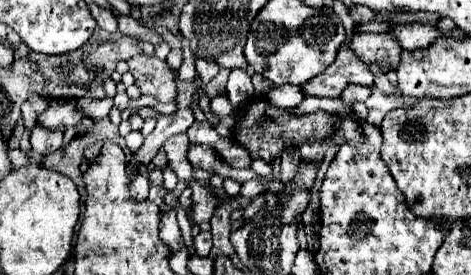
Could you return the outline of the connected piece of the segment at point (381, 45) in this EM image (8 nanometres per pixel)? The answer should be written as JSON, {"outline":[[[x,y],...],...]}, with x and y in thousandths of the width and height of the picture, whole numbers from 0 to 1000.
{"outline":[[[758,124],[749,138],[749,182],[783,247],[817,269],[839,255],[851,211],[851,167],[826,124]]]}

